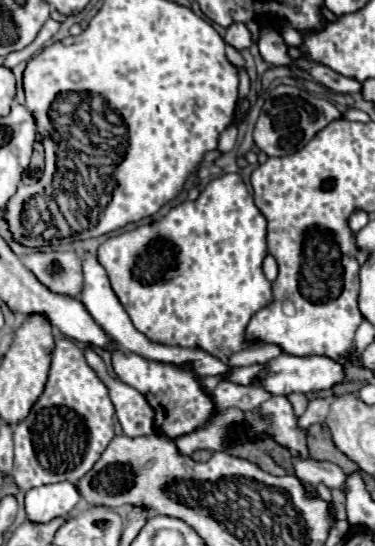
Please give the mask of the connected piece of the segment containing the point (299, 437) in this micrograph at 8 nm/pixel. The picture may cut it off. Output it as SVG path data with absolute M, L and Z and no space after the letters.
M272 397L254 411L248 411L246 417L246 433L248 437L256 437L256 431L270 431L274 441L286 447L292 457L310 459L306 435L308 429L298 425L298 417L294 417L294 409L288 397Z

